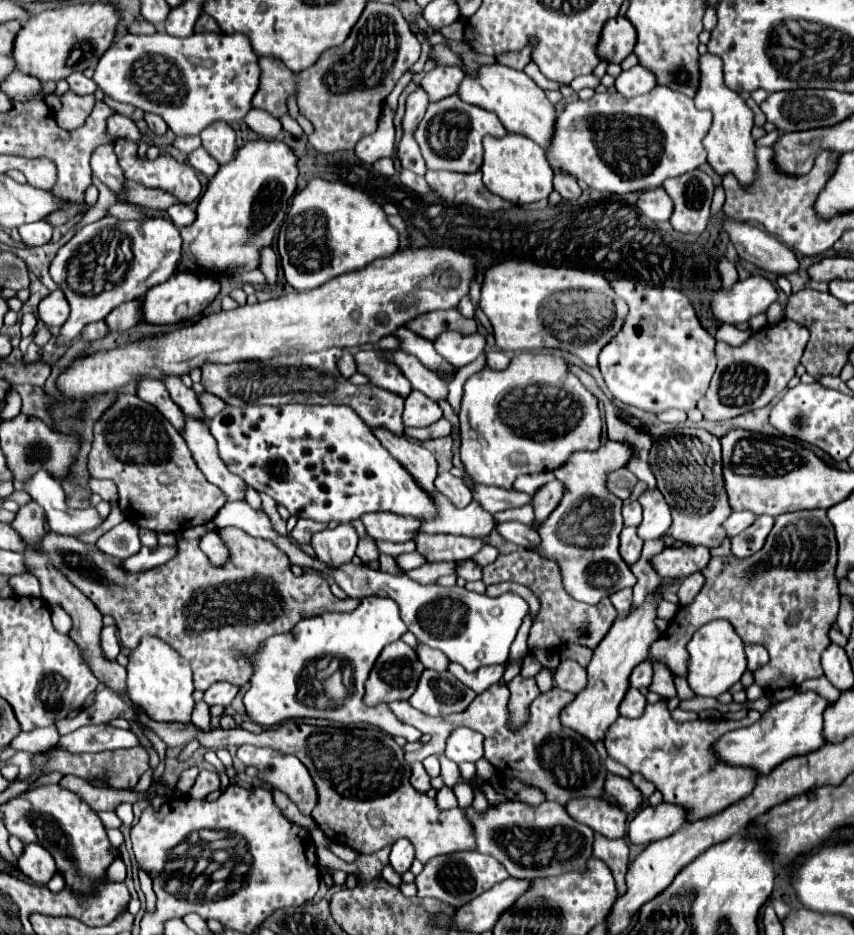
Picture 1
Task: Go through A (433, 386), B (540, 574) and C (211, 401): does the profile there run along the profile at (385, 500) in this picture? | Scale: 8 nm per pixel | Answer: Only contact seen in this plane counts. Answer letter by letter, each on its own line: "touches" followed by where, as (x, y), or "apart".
A: apart
B: apart
C: touches (217, 414)

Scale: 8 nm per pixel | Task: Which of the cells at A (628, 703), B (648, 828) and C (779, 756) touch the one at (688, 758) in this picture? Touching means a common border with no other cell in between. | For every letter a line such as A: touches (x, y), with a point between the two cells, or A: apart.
A: touches (634, 718)
B: touches (678, 806)
C: touches (730, 765)

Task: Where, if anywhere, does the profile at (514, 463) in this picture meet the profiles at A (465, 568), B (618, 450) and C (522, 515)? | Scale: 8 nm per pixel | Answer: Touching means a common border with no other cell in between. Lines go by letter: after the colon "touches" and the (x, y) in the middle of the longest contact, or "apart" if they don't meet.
A: apart
B: touches (573, 454)
C: apart

